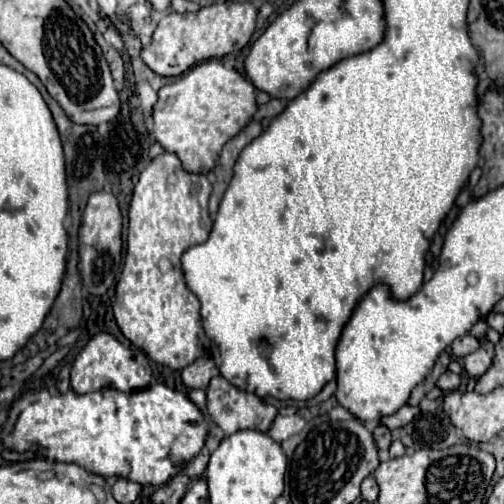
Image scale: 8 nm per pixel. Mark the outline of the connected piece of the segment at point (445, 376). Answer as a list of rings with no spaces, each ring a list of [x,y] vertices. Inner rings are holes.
[[[451,370],[443,372],[443,374],[439,376],[439,380],[437,380],[437,386],[439,386],[443,392],[451,392],[451,390],[459,388],[459,384],[461,384],[461,376],[459,376],[459,374],[453,374]]]

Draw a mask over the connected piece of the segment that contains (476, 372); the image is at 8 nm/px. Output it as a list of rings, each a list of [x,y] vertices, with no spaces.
[[[483,342],[475,352],[465,356],[463,366],[465,366],[465,372],[469,374],[469,378],[481,378],[487,372],[487,368],[491,366],[493,356],[495,356],[495,352],[493,352],[491,342]]]

